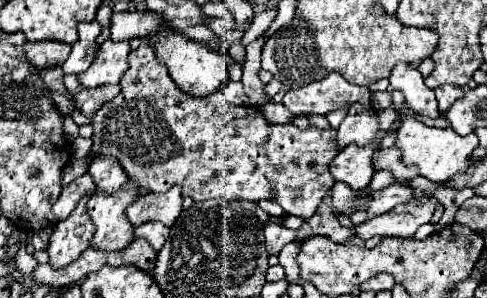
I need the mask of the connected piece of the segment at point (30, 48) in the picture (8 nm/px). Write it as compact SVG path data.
M24 42L24 54L36 68L62 66L70 54L70 46L62 42Z

